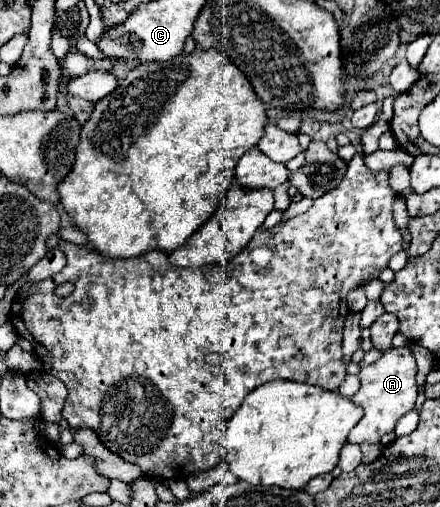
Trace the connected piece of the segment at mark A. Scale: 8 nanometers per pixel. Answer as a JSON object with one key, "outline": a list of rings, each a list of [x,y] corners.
{"outline":[[[394,348],[382,354],[382,358],[366,368],[360,370],[360,392],[352,398],[362,410],[362,422],[358,422],[358,428],[354,428],[348,436],[348,442],[352,444],[378,444],[380,438],[394,430],[398,418],[402,418],[406,412],[410,412],[416,404],[418,386],[416,386],[416,360],[408,348]]]}

